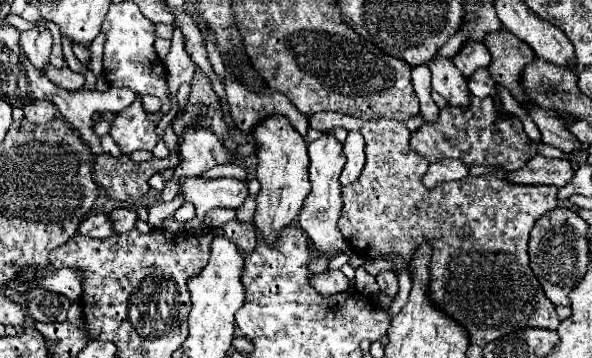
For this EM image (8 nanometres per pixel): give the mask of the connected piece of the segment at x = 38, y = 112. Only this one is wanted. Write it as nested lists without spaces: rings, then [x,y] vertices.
[[[36,100],[28,106],[24,106],[24,116],[32,122],[32,124],[48,124],[58,116],[58,110],[54,104],[46,102],[46,100]]]

